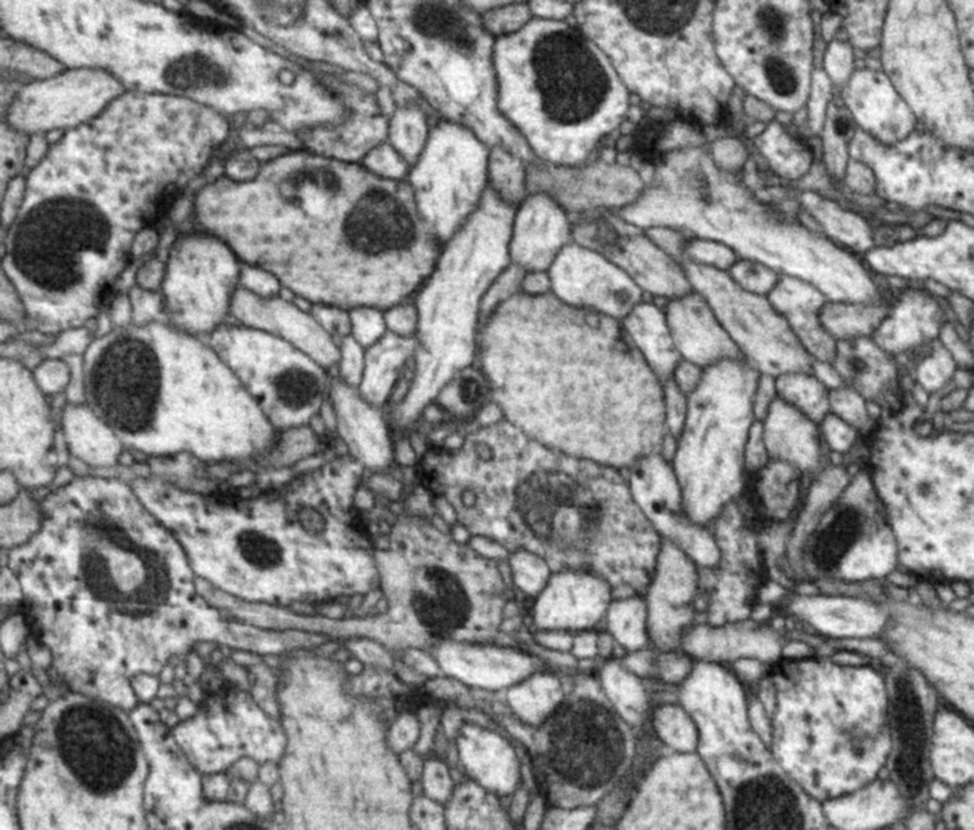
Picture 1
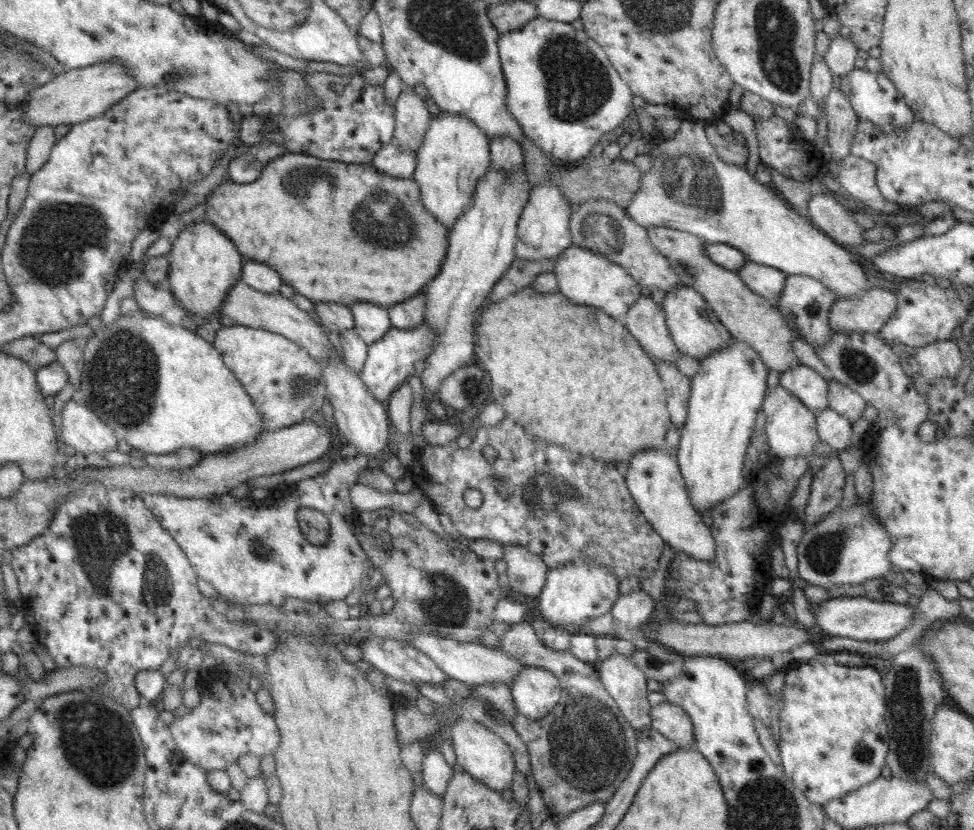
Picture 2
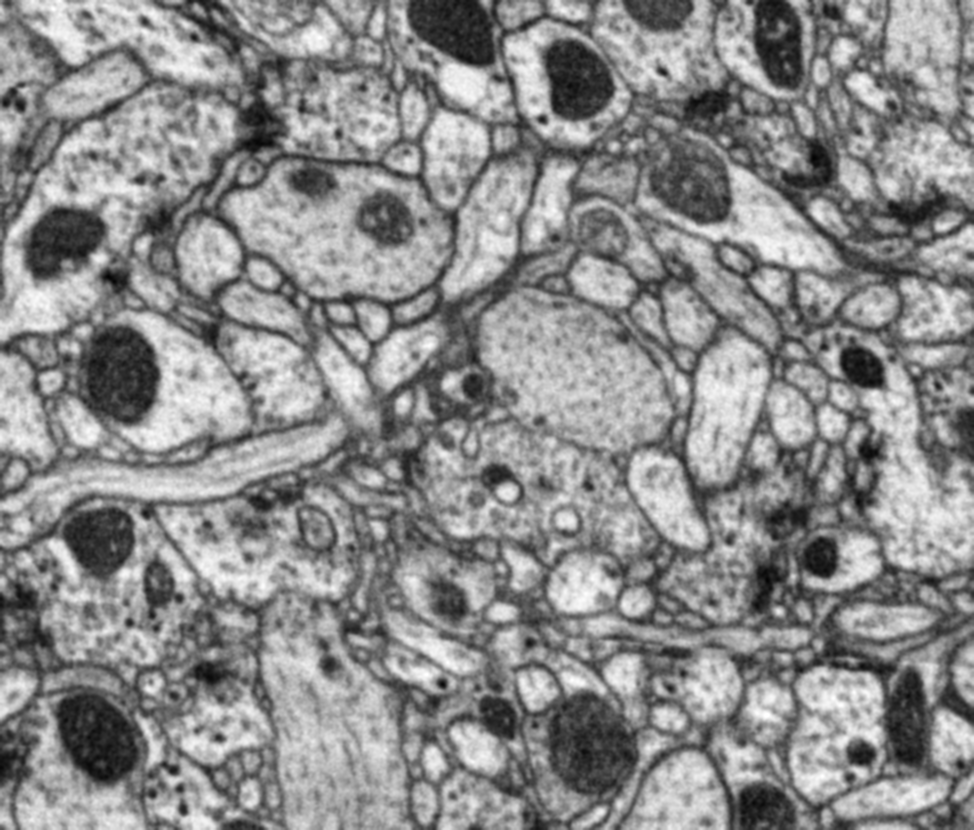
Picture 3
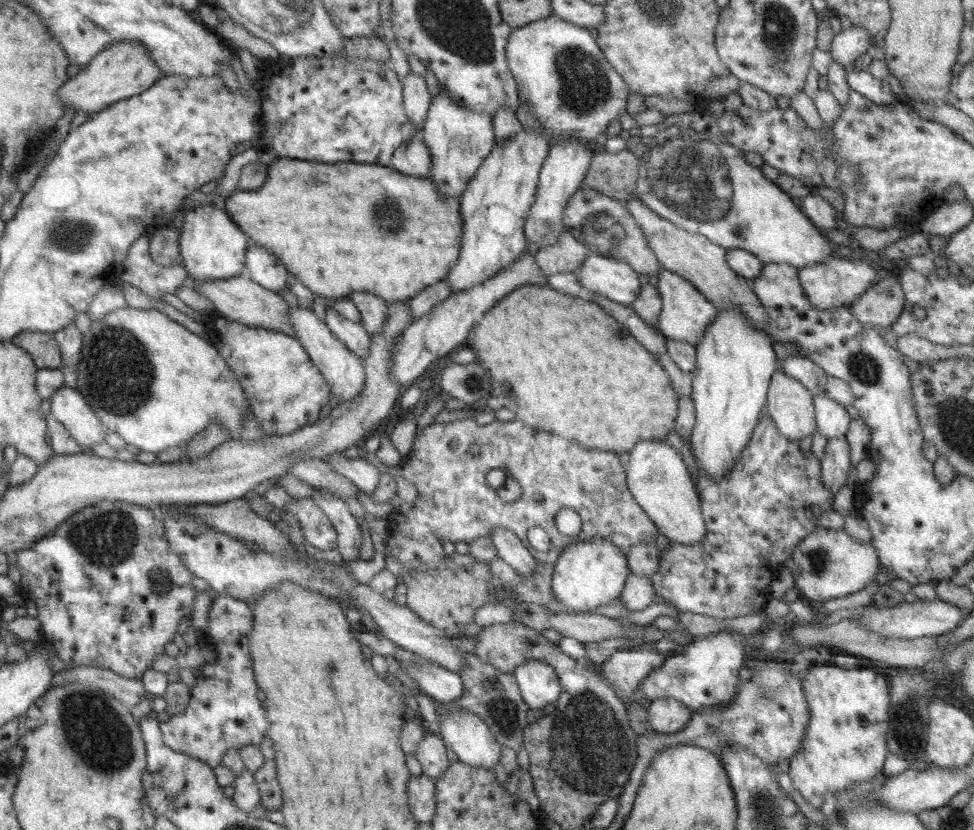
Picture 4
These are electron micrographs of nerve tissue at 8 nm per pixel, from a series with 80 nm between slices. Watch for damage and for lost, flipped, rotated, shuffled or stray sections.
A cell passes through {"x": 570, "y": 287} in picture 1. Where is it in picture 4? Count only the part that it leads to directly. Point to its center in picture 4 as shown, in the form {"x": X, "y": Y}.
{"x": 611, "y": 278}

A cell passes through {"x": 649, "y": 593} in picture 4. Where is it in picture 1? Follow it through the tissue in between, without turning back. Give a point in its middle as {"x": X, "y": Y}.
{"x": 626, "y": 619}

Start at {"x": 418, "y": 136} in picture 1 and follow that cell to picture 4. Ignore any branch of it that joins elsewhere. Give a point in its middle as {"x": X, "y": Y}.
{"x": 416, "y": 99}

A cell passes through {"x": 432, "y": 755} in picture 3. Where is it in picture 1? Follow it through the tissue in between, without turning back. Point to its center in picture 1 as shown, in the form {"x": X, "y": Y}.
{"x": 437, "y": 786}

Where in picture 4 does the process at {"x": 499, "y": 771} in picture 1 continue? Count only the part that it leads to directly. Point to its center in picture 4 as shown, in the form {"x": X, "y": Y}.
{"x": 462, "y": 732}

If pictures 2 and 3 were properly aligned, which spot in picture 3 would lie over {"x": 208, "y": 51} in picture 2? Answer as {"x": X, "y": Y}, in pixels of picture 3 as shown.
{"x": 208, "y": 51}

